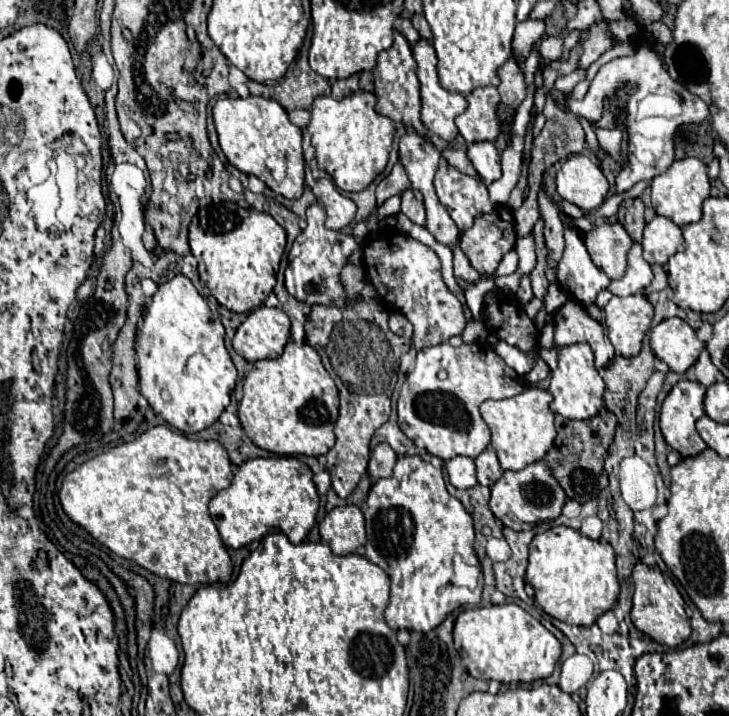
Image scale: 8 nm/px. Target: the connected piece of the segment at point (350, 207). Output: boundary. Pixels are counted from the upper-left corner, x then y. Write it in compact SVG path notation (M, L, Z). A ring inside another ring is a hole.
M326 178L316 180L316 186L312 188L312 192L314 192L318 204L328 214L326 228L330 228L330 230L342 230L344 226L348 226L354 220L356 204L350 198L342 196L338 192L338 188L330 180L326 180Z

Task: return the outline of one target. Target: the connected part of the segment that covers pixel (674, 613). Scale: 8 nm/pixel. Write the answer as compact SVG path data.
M638 562L634 566L634 606L632 606L632 622L634 626L648 634L652 640L676 648L684 644L690 636L690 618L684 612L684 598L680 596L676 584L670 576L662 574L658 566L648 566Z

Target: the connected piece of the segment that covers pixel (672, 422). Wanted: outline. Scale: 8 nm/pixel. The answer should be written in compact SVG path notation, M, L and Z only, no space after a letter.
M680 380L672 390L670 394L666 396L662 408L660 408L660 430L662 430L662 436L666 440L666 444L676 450L682 458L694 458L698 456L700 452L706 450L706 444L704 440L700 438L698 430L696 430L696 420L704 414L704 406L702 406L702 400L704 400L704 394L706 394L706 386L702 386L700 382L690 382L690 380Z

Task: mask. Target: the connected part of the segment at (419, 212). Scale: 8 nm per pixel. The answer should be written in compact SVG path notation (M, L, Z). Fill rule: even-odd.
M408 190L404 196L402 196L402 212L418 226L424 226L424 218L426 218L426 212L424 212L424 204L420 200L414 198L412 190Z

